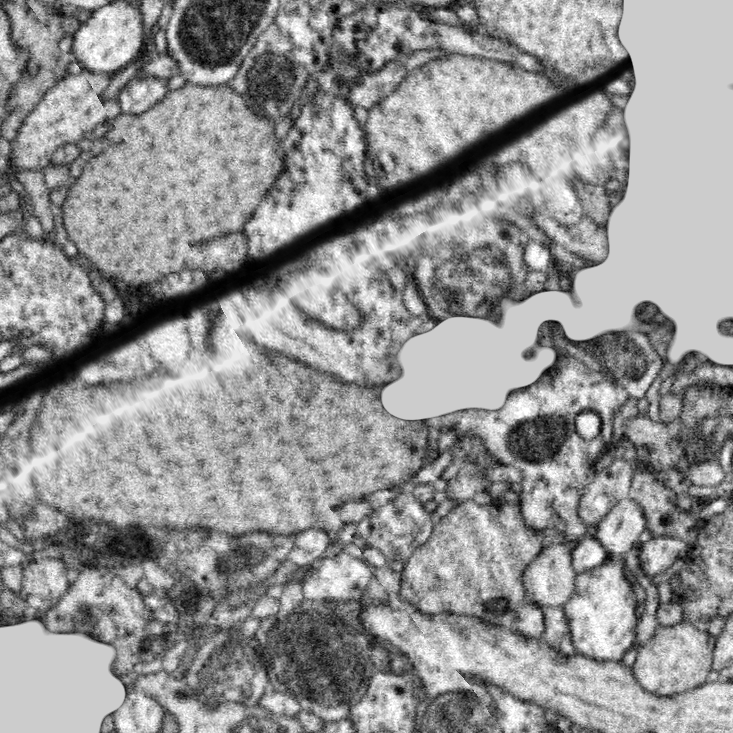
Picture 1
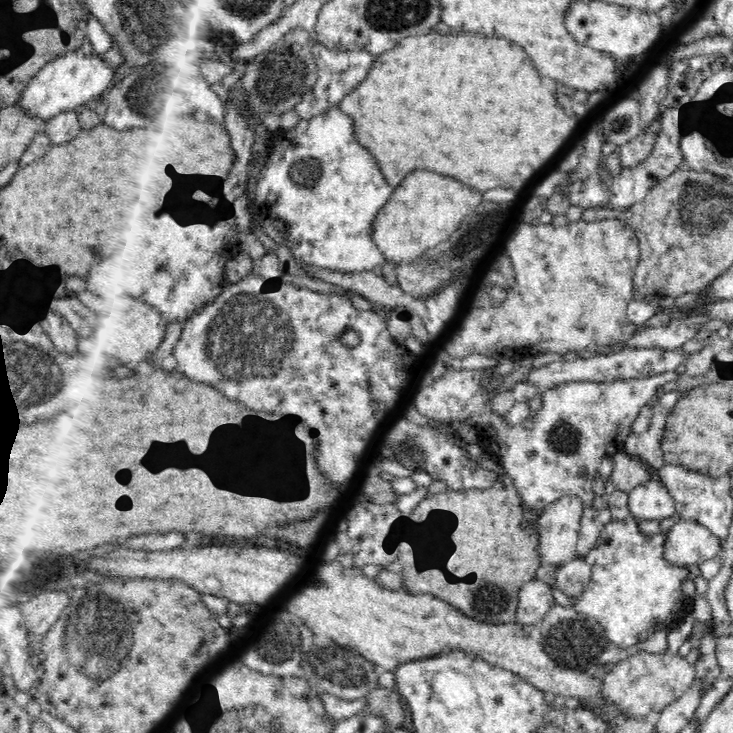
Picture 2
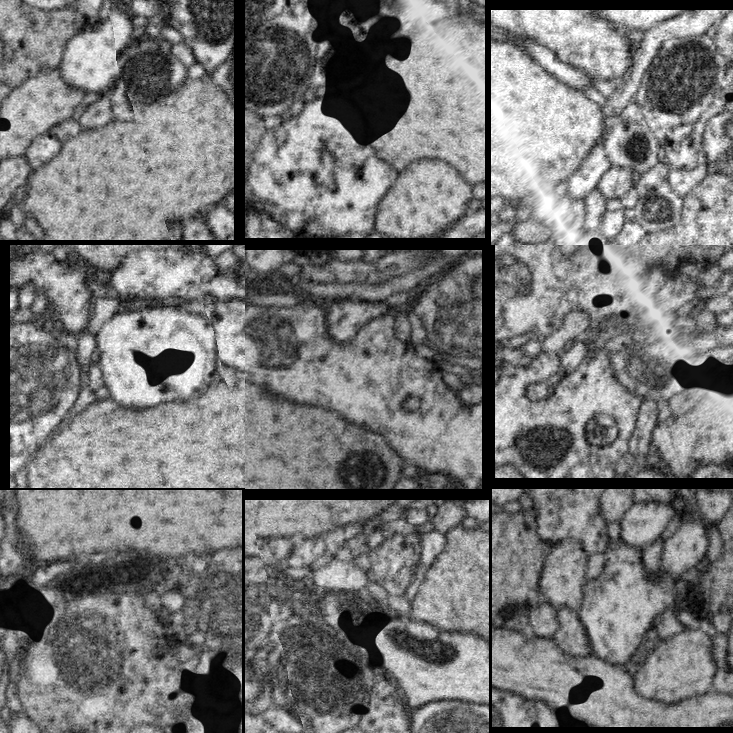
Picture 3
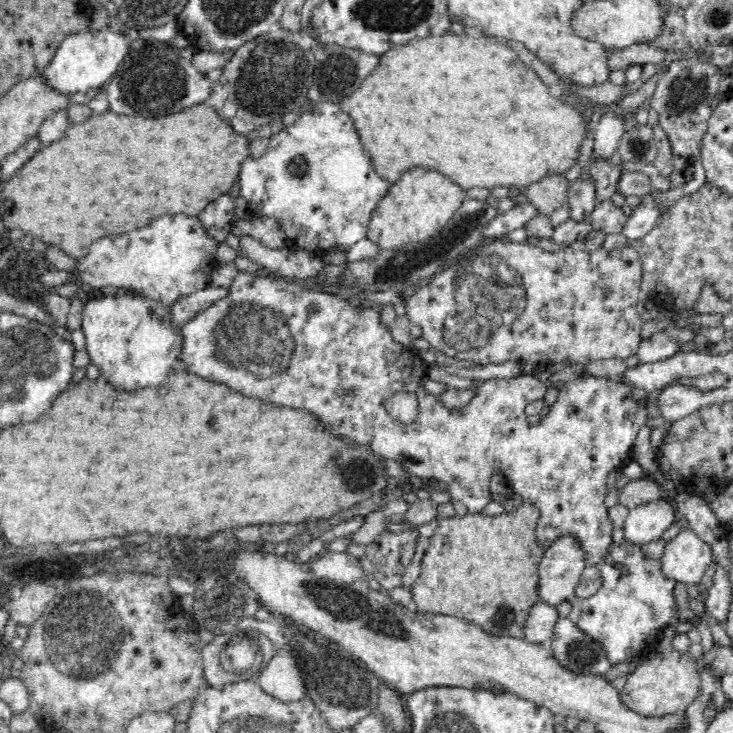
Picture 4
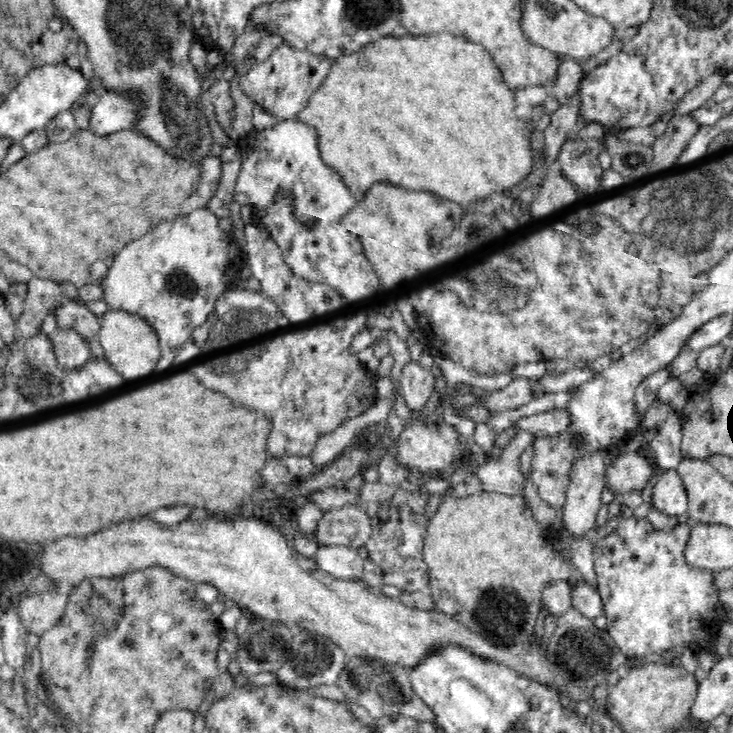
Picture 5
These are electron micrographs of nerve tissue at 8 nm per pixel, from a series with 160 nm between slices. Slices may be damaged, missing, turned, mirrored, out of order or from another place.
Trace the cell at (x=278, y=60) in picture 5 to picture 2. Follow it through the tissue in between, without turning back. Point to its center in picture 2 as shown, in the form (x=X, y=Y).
(x=341, y=73)

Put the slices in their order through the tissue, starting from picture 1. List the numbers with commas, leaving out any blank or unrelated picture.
1, 3, 4, 2, 5

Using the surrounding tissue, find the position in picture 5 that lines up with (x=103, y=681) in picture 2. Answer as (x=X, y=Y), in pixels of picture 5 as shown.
(x=95, y=673)

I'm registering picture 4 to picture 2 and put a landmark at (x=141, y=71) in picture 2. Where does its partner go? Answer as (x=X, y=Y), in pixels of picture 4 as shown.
(x=137, y=60)

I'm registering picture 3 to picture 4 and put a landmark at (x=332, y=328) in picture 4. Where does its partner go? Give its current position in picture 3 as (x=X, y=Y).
(x=328, y=329)

